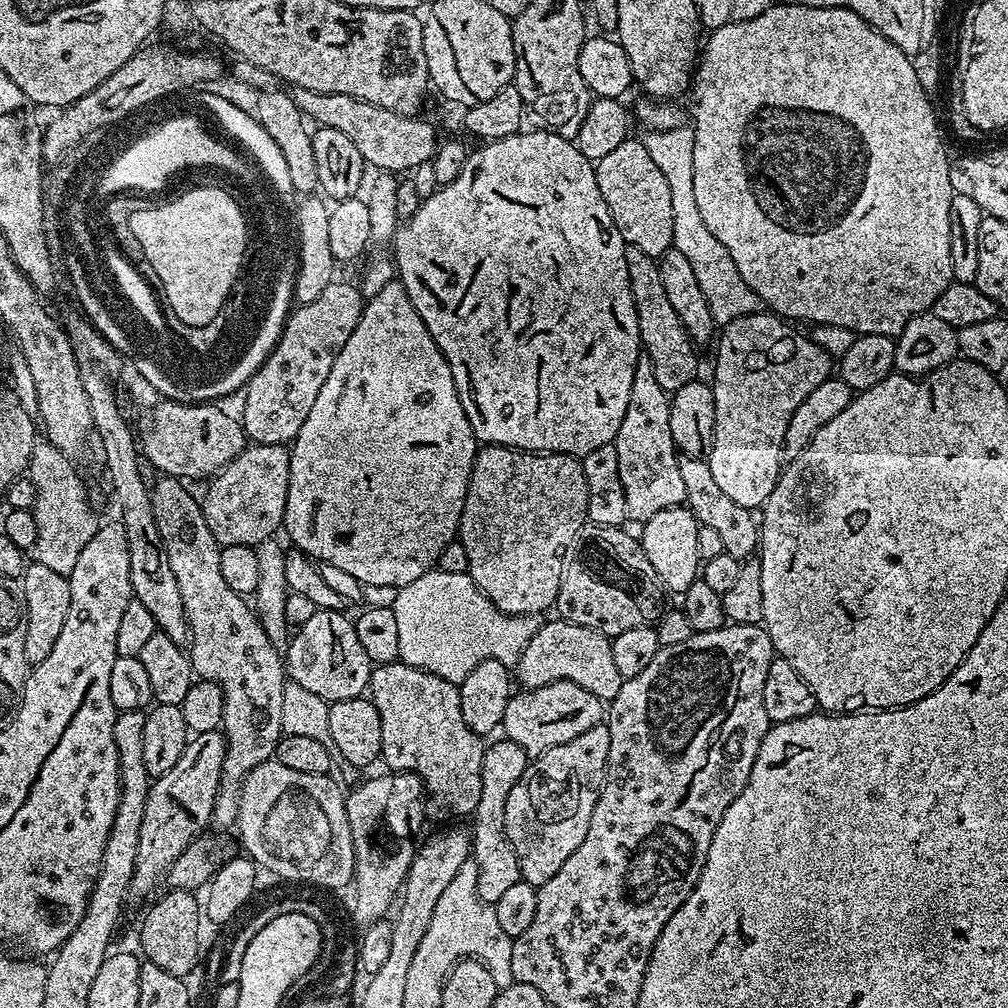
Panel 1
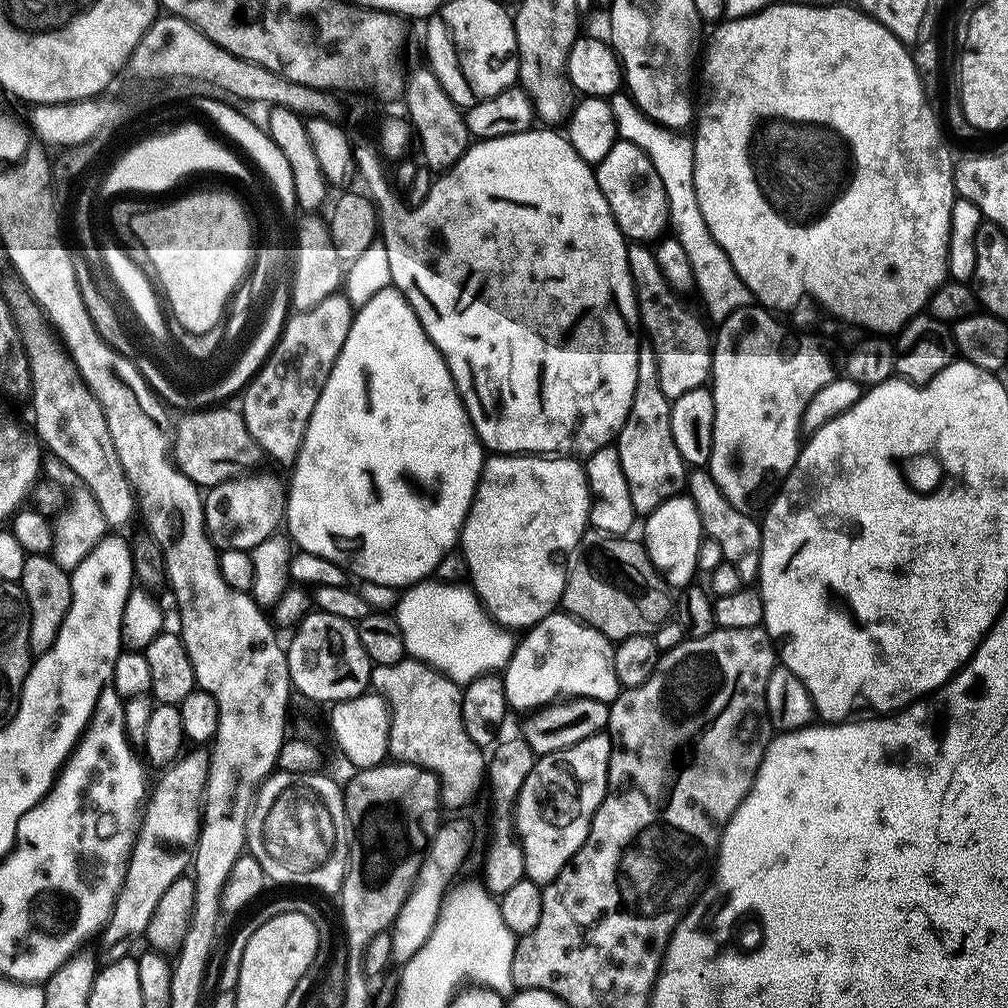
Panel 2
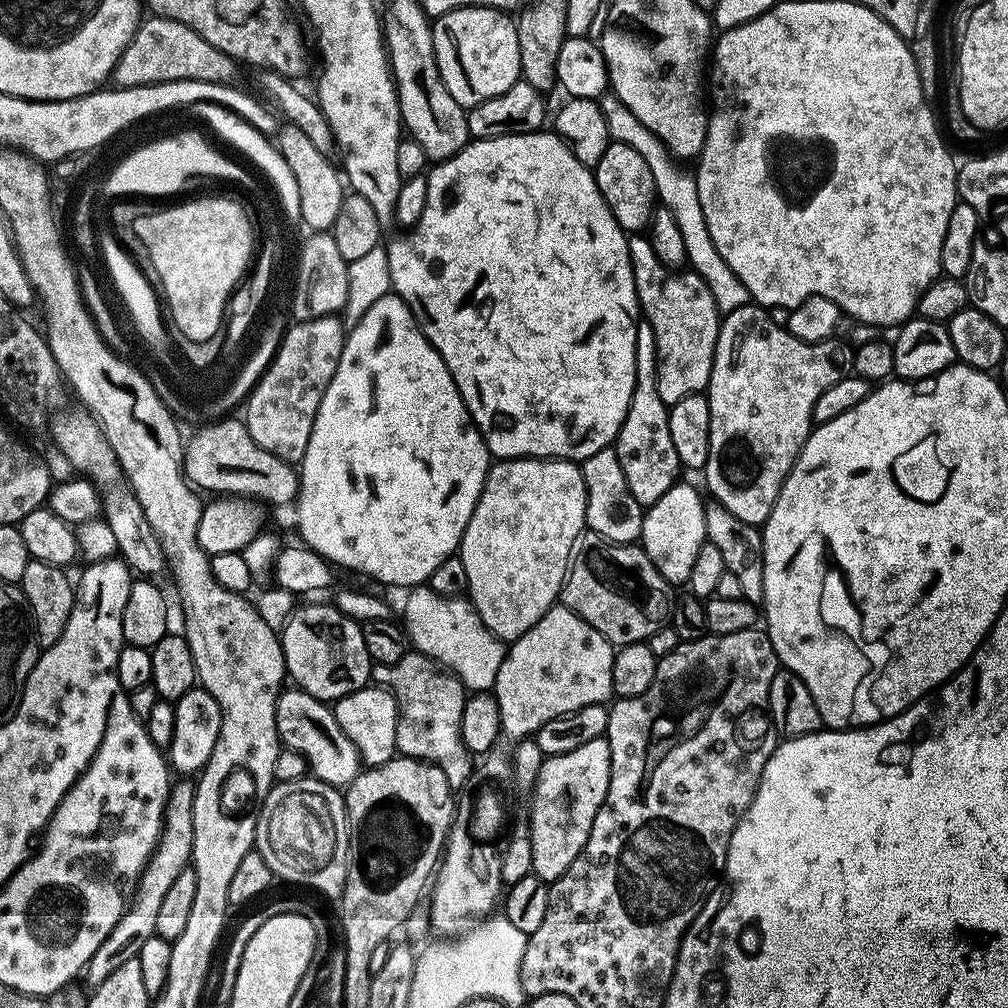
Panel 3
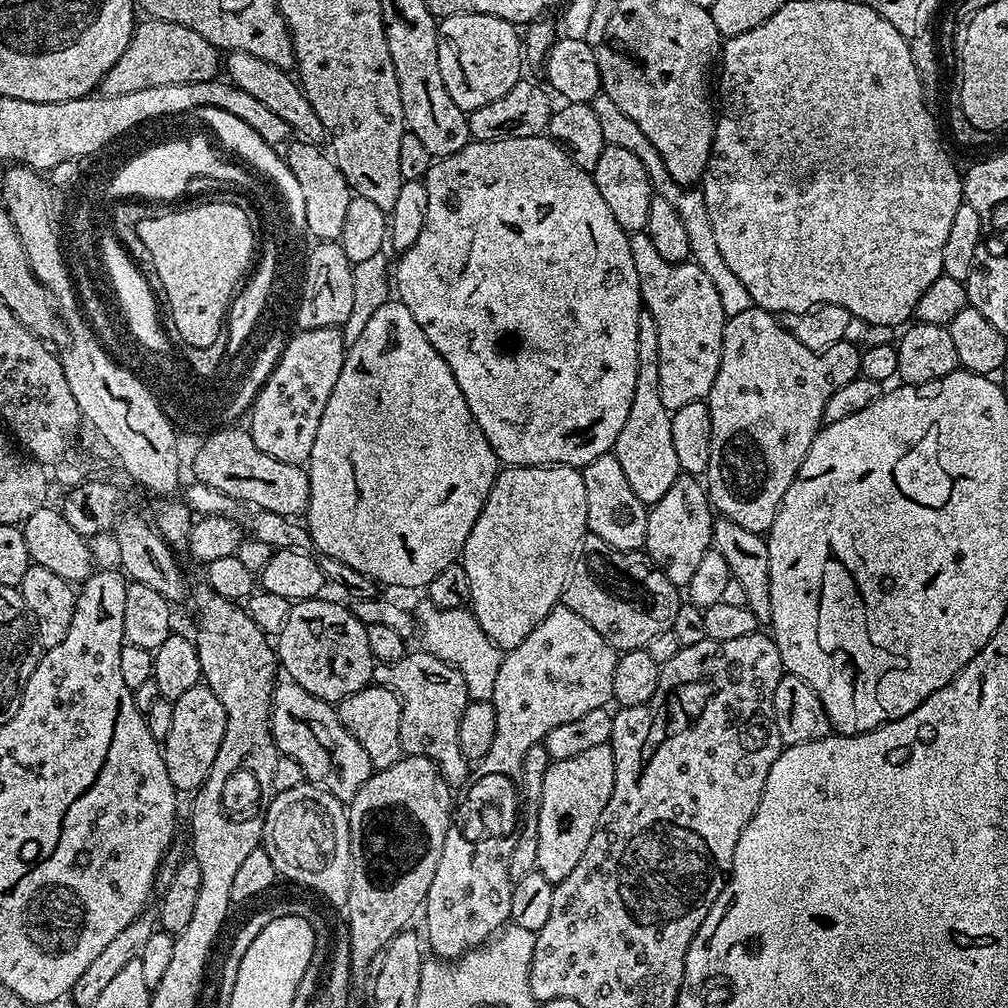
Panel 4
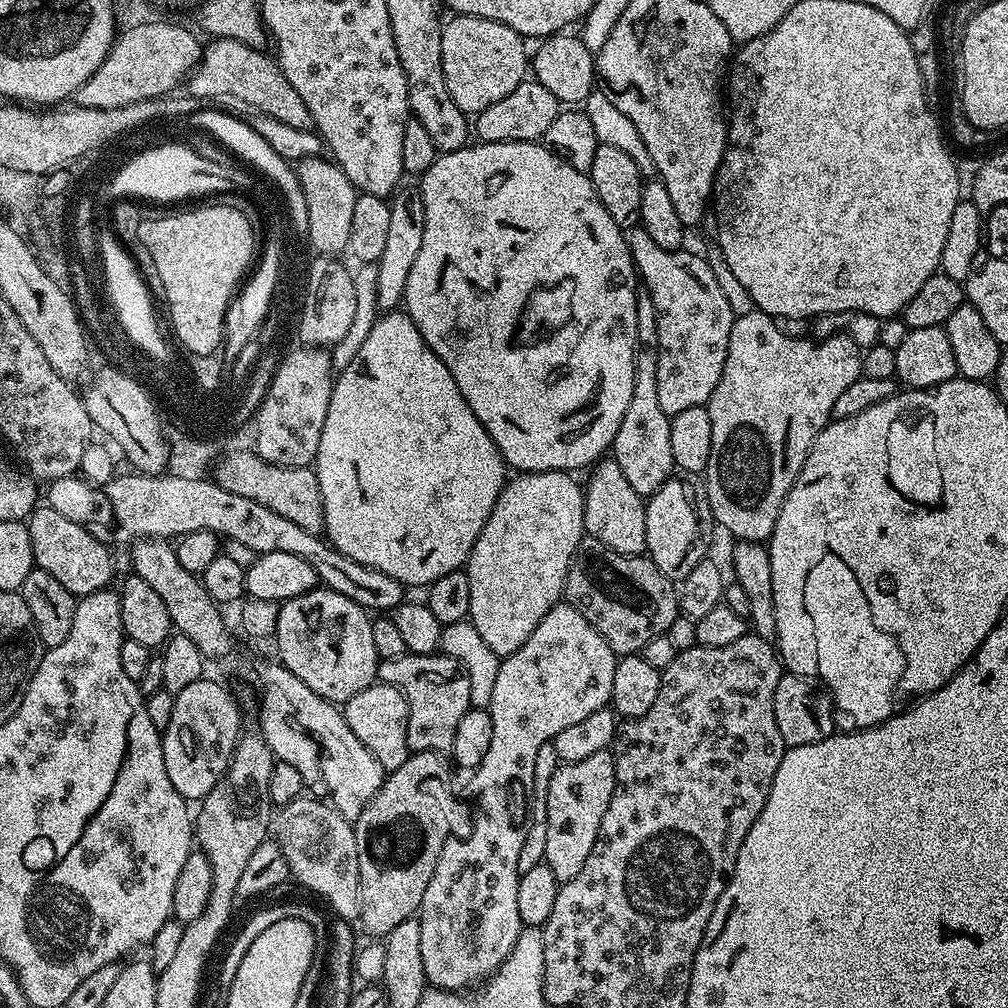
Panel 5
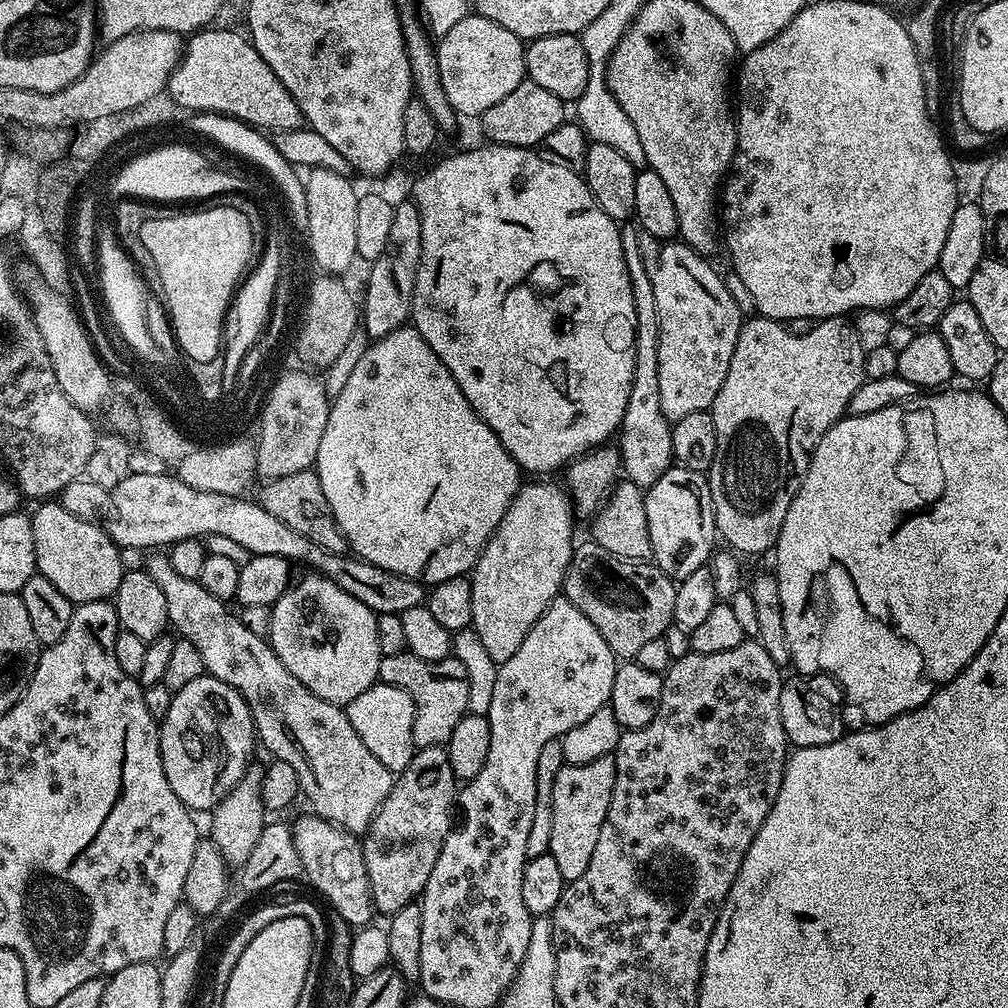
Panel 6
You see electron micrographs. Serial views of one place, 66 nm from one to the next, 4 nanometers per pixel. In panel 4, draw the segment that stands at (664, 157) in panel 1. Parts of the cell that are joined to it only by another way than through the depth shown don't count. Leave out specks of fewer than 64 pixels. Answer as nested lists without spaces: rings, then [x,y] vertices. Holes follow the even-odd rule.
[[[601,94],[591,101],[591,105],[598,114],[598,122],[602,125],[605,141],[630,150],[630,154],[638,154],[638,158],[642,158],[642,166],[646,166],[646,170],[650,174],[655,195],[666,198],[666,202],[670,202],[670,206],[674,206],[674,210],[678,210],[678,218],[682,218],[682,226],[686,228],[686,238],[690,240],[691,263],[702,266],[702,270],[710,278],[710,282],[714,282],[714,290],[718,290],[718,299],[722,301],[725,317],[742,314],[744,308],[753,307],[750,290],[746,290],[742,286],[742,278],[738,278],[738,274],[734,274],[734,270],[730,270],[726,258],[722,258],[722,250],[718,250],[714,229],[710,226],[710,214],[706,214],[703,191],[682,186],[670,178],[670,174],[666,170],[666,162],[662,162],[662,154],[658,154],[658,150],[654,148],[650,138],[646,138],[646,134],[642,134],[642,130],[638,130],[637,124],[630,122],[630,118],[626,118],[626,114],[622,114],[622,110],[618,110],[618,106],[614,106],[610,97]]]

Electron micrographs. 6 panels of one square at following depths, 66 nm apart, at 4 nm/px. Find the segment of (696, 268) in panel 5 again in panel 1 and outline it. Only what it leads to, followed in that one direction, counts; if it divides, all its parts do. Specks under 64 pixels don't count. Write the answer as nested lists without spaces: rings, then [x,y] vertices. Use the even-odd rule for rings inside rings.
[[[626,247],[626,270],[630,274],[630,290],[638,314],[640,347],[643,355],[654,366],[654,378],[658,378],[658,386],[662,386],[664,392],[671,394],[682,390],[682,386],[697,379],[696,351],[698,348],[688,331],[682,326],[682,322],[678,322],[678,314],[674,314],[666,298],[659,263],[653,257],[642,254],[642,250]]]

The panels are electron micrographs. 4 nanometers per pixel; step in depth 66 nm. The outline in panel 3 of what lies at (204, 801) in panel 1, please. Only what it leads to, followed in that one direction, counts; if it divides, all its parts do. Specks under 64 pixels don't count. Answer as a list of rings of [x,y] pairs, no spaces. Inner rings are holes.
[[[184,778],[182,780],[184,781],[181,784],[173,783],[171,785],[167,803],[164,806],[159,839],[135,881],[136,893],[133,896],[131,893],[118,922],[86,965],[89,985],[95,986],[106,982],[106,978],[110,978],[110,974],[114,974],[114,970],[118,970],[118,966],[122,966],[122,962],[131,960],[137,955],[142,942],[149,940],[155,933],[158,906],[162,903],[162,897],[165,896],[166,890],[170,890],[174,878],[178,878],[178,874],[182,874],[182,870],[189,867],[192,859],[192,839],[194,838],[192,807],[196,789],[191,779]]]

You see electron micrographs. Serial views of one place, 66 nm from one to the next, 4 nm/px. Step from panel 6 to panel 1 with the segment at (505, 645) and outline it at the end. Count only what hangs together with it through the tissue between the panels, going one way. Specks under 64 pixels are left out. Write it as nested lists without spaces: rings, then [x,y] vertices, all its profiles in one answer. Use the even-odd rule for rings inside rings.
[[[481,447],[470,474],[458,533],[466,546],[467,573],[478,590],[511,616],[549,611],[562,582],[564,551],[588,519],[587,501],[584,466],[577,457]]]

